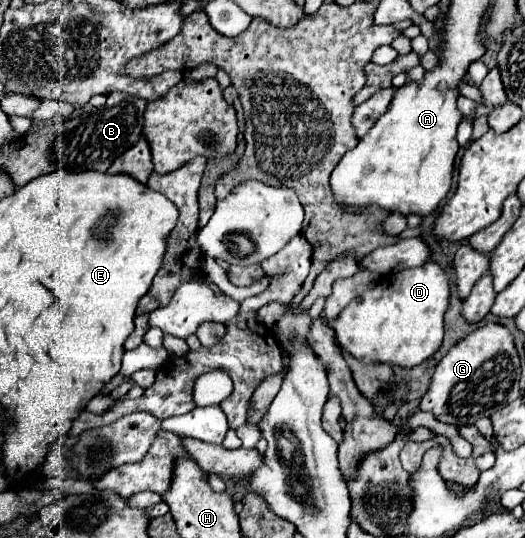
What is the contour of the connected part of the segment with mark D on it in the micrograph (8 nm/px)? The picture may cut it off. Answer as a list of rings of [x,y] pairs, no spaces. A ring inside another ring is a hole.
[[[428,261],[422,267],[386,275],[372,291],[354,299],[338,319],[332,321],[336,339],[348,353],[370,363],[394,363],[414,367],[432,357],[444,337],[444,315],[450,307],[450,277],[444,267]]]

